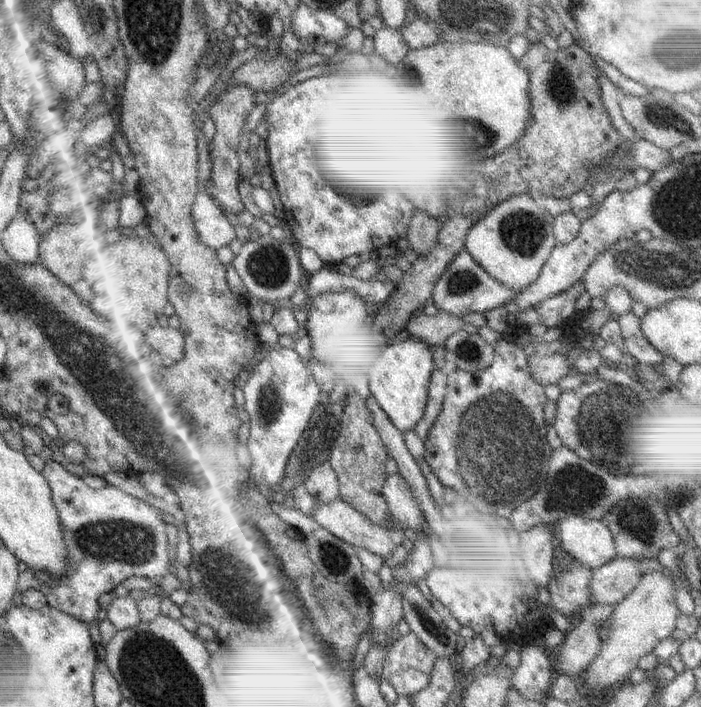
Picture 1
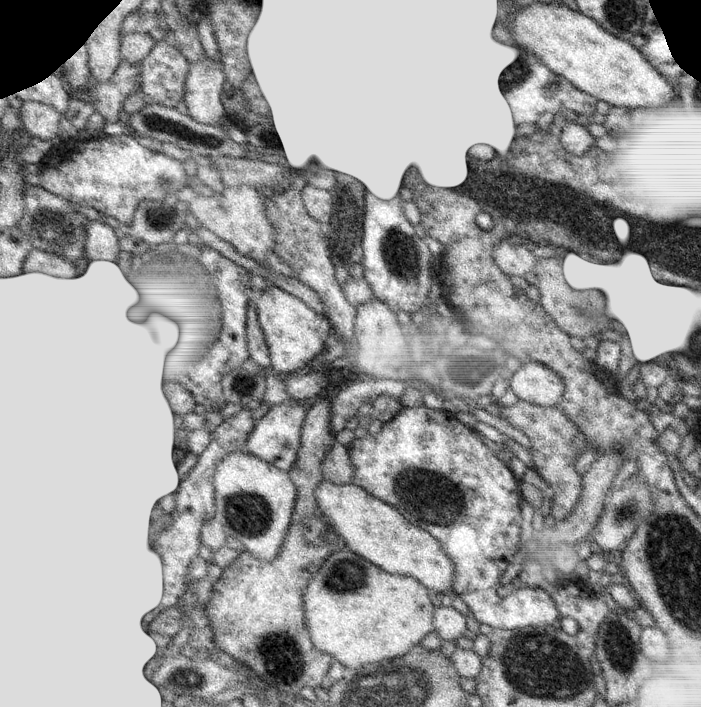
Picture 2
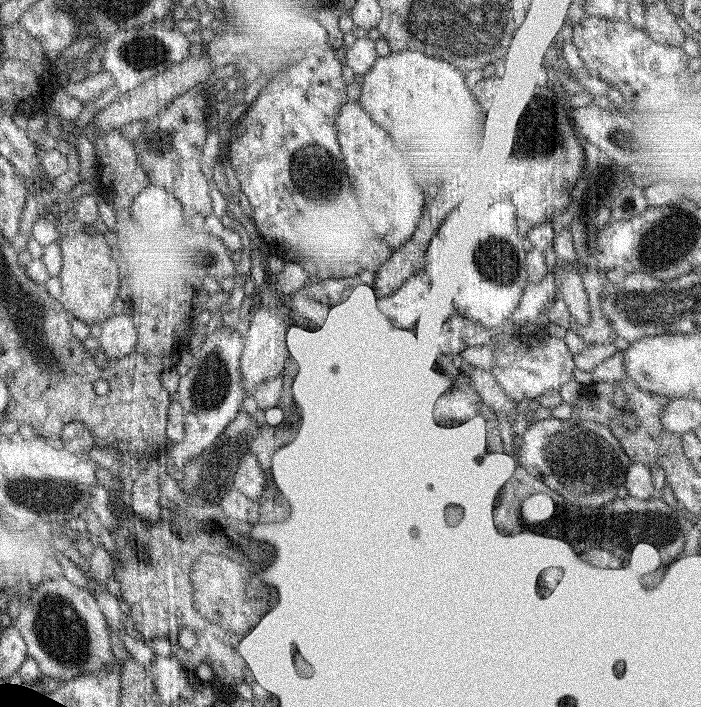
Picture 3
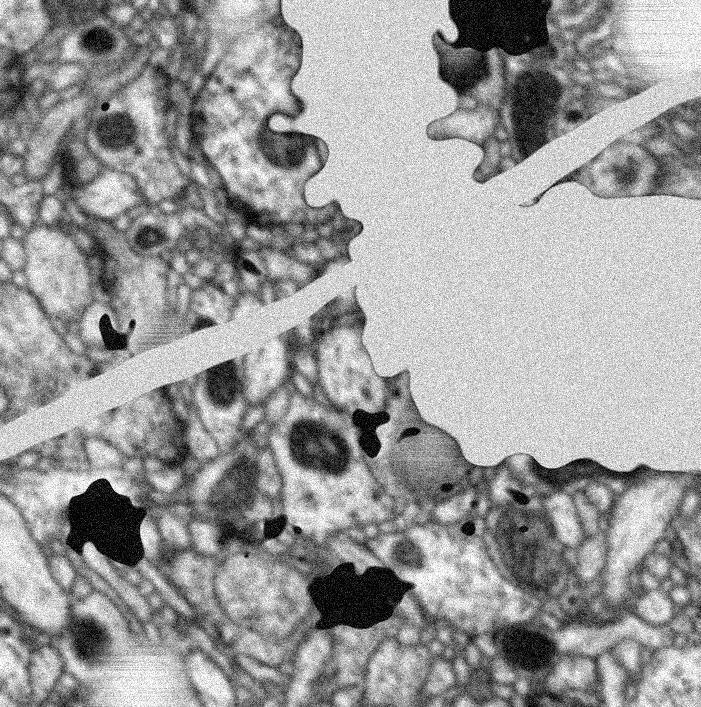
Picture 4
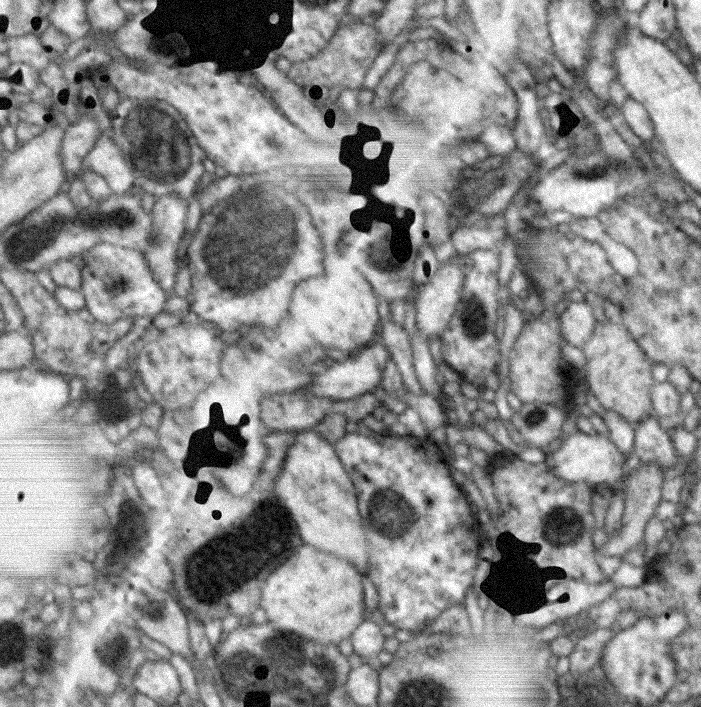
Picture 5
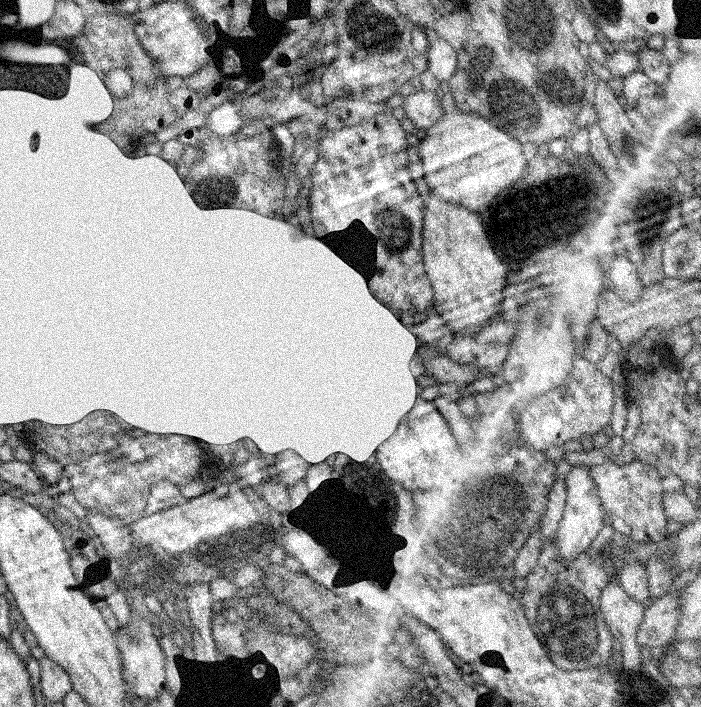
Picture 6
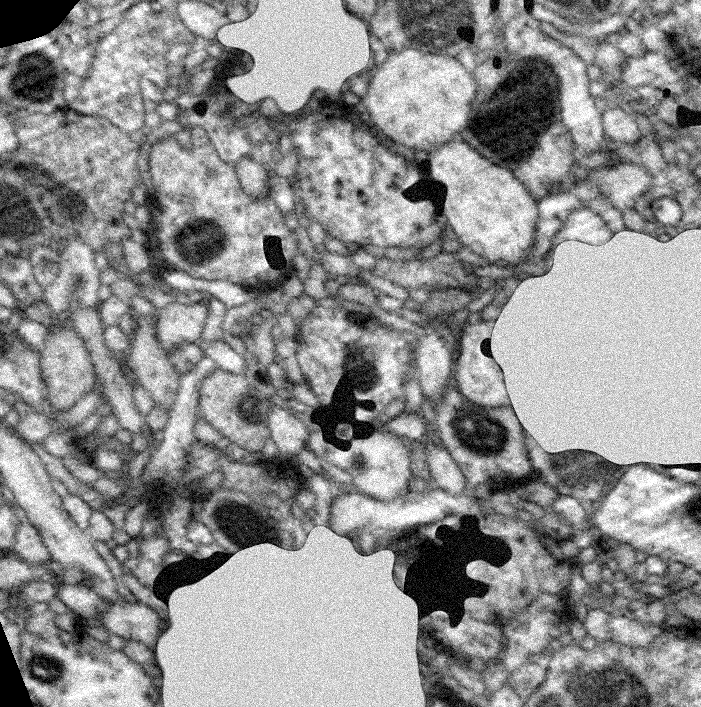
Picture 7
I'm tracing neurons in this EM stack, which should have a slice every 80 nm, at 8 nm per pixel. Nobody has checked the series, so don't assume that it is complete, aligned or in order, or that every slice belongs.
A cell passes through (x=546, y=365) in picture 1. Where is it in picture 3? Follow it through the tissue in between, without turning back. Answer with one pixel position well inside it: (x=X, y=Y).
(x=483, y=384)

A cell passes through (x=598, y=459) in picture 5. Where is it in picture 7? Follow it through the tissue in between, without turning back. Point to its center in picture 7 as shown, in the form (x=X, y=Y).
(x=176, y=325)

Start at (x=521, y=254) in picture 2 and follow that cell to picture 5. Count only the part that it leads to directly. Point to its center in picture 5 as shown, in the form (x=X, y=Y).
(x=578, y=321)

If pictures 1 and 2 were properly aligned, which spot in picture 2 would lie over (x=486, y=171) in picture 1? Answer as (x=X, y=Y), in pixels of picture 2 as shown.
(x=311, y=554)

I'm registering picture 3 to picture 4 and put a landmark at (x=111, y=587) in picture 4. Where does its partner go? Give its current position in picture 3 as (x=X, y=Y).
(x=81, y=573)

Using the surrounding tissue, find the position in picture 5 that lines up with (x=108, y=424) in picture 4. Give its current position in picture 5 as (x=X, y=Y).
(x=589, y=261)

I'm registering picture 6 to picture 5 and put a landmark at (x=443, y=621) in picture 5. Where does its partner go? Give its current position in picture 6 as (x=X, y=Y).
(x=349, y=114)

